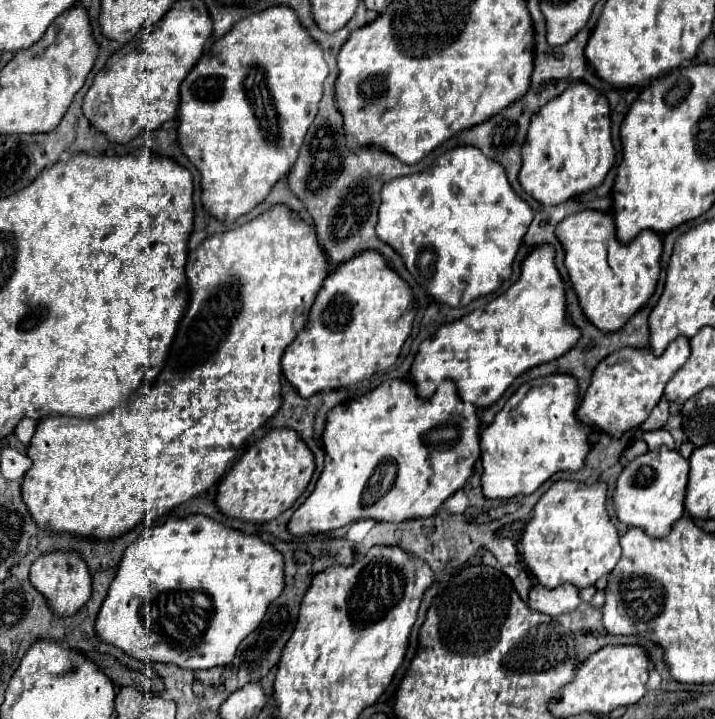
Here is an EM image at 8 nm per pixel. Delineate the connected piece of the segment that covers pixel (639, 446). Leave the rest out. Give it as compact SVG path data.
M638 438L638 440L632 440L632 442L626 446L626 450L622 452L622 458L624 458L626 462L632 462L632 460L638 458L640 454L644 454L646 450L648 450L646 442L644 442L642 438Z

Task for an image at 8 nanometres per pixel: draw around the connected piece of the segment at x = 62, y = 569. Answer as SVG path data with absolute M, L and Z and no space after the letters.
M56 550L56 552L42 554L40 558L34 560L32 570L30 570L30 582L32 582L32 586L36 586L36 590L40 590L48 598L48 602L56 614L70 616L70 614L78 612L90 598L92 576L90 576L88 564L82 560L82 556L78 552Z

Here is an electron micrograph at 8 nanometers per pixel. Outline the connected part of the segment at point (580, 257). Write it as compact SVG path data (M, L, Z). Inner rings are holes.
M582 210L558 224L556 234L566 250L566 268L574 290L578 292L584 314L602 330L620 330L632 314L636 314L654 294L660 278L662 238L652 230L644 230L630 244L622 244L616 236L616 222L610 212Z

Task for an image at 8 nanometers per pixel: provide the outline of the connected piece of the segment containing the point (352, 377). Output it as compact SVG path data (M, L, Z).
M366 250L364 254L356 254L356 258L340 264L324 282L316 302L310 310L310 318L306 328L298 334L298 338L288 346L282 356L284 376L292 382L302 398L310 398L316 392L354 386L362 380L368 380L374 372L390 368L408 340L412 332L412 322L416 318L418 304L412 294L412 286L404 282L390 266L384 262L384 256L376 250Z

